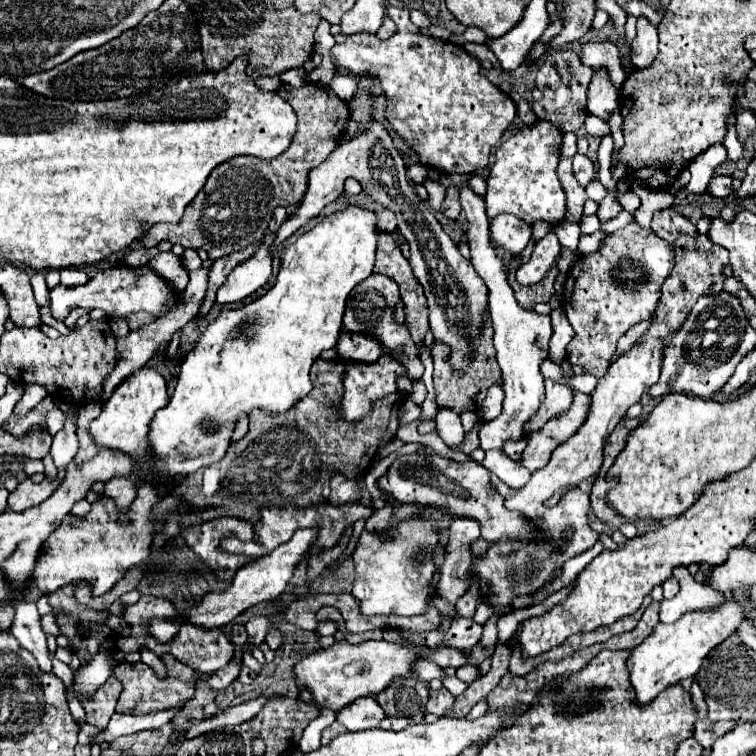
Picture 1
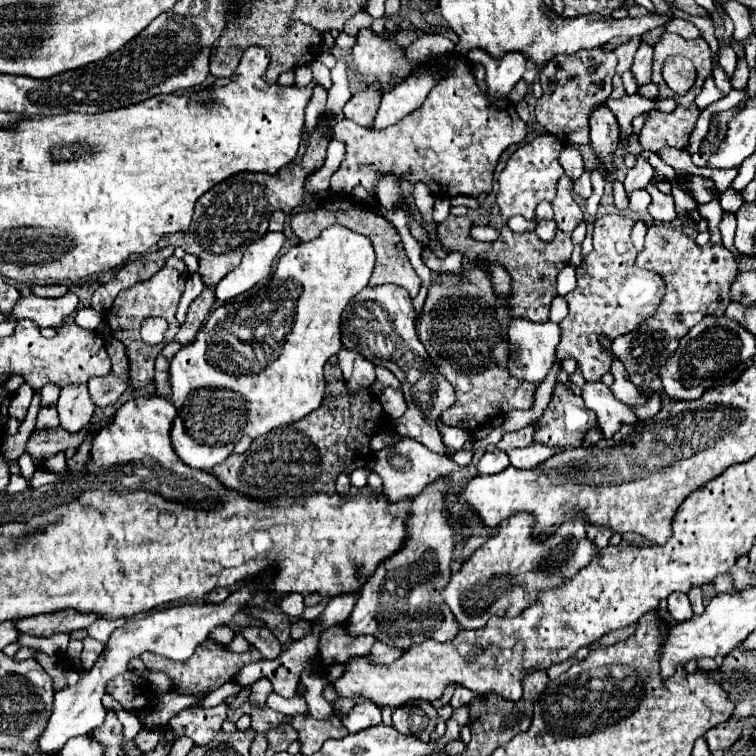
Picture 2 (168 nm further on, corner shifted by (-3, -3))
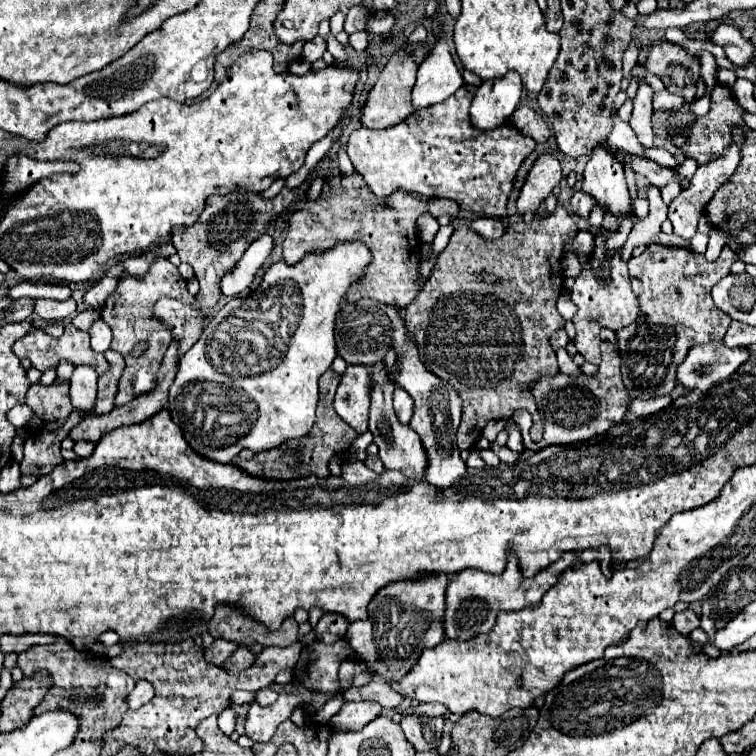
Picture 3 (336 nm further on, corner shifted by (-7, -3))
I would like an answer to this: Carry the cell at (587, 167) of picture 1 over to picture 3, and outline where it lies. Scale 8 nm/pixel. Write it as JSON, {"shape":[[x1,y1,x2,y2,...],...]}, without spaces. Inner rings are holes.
{"shape":[[582,191,574,193,572,201,570,201,570,211,572,215,578,215,578,217,588,217,590,211,594,207,594,199,590,195,584,195]]}

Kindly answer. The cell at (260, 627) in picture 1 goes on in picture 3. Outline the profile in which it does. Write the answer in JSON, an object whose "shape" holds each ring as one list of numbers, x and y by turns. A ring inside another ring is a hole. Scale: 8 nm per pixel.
{"shape":[[218,639,214,641,210,647,204,649,204,659,210,663,210,665,216,665,220,667,230,655,232,651,236,651,236,643,224,643,224,639]]}

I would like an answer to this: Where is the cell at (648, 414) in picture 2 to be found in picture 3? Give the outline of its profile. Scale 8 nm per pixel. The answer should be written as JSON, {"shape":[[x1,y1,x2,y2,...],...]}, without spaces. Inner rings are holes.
{"shape":[[656,243,646,247,642,255,628,261,632,291,638,297,640,313,636,317,636,325,632,323,616,331,616,339,622,357,624,387,630,393,630,399,638,399,630,401,628,409,634,417,652,415,671,404,669,395,678,385,676,369,694,345,724,339,732,319,728,319,722,311,716,311,710,291,730,273,732,263,734,253,730,247,724,247,714,263,708,263,704,255,694,253,692,249,664,247]]}

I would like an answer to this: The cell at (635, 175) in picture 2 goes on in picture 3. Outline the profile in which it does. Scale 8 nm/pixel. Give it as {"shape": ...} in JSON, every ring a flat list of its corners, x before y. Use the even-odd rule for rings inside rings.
{"shape":[[640,83,636,99,634,99,634,111,632,111,632,119,630,119,630,127,634,129,638,141,644,147,652,147,652,125,650,125,650,117,652,117,652,89,646,83]]}

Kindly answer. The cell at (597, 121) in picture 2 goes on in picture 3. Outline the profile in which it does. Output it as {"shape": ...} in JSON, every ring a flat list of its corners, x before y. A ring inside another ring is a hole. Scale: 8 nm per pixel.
{"shape":[[604,145,596,147,596,153,592,153,592,159,586,163,582,191,594,197,596,205,614,215,618,221,620,217,634,213,624,181,624,165,618,159,612,159]]}

